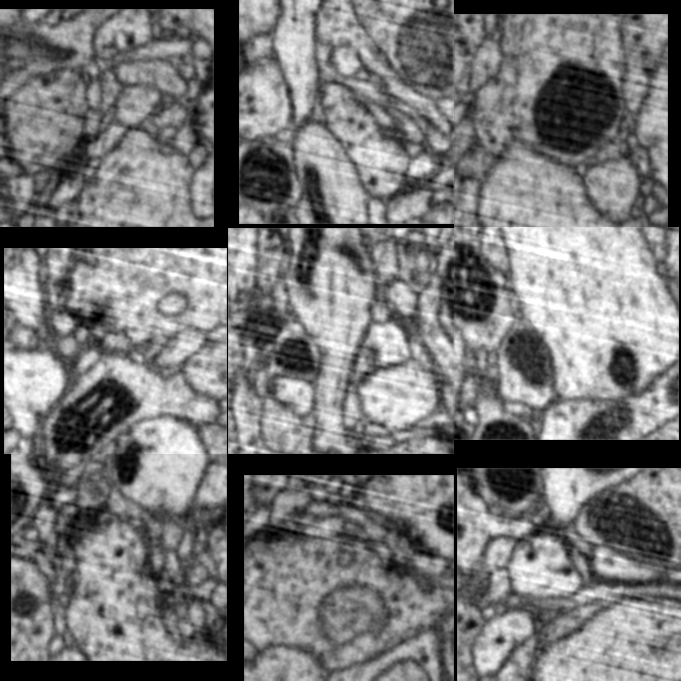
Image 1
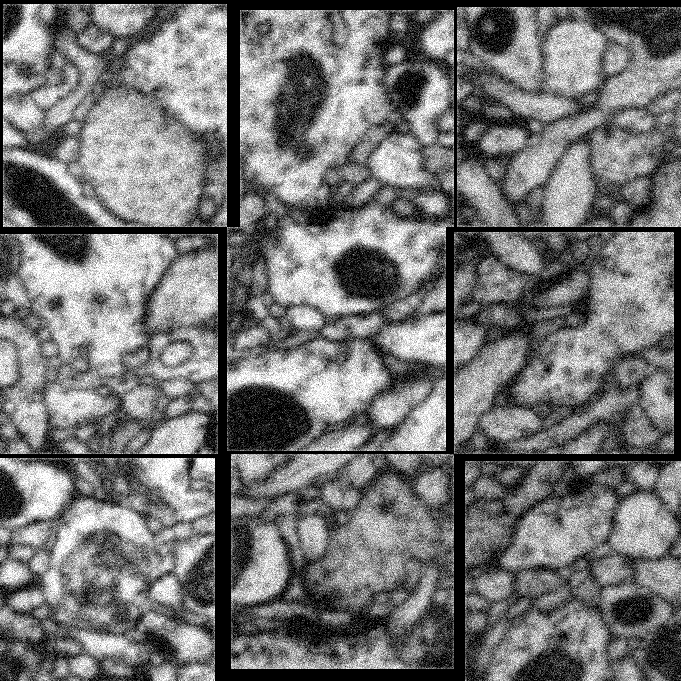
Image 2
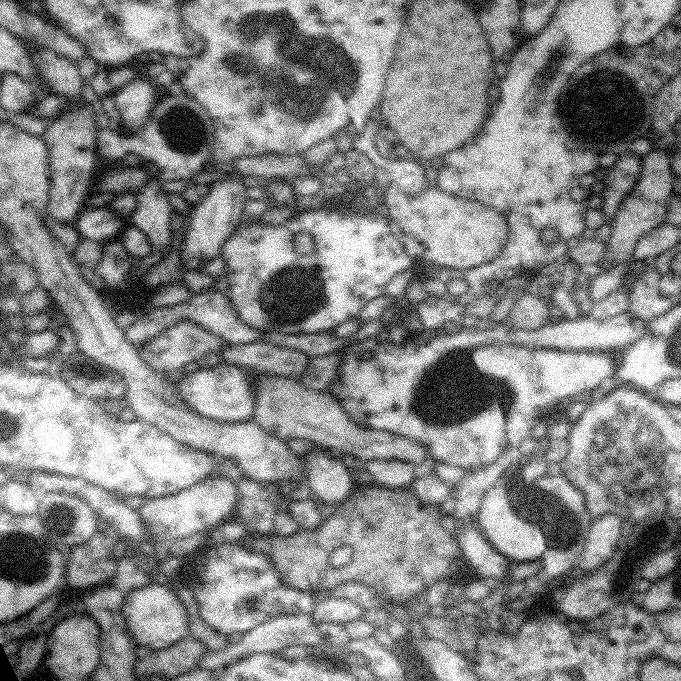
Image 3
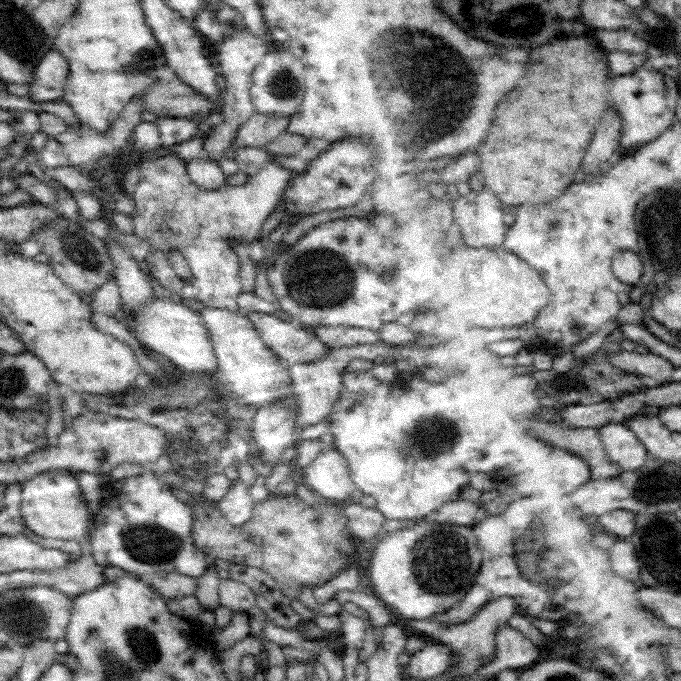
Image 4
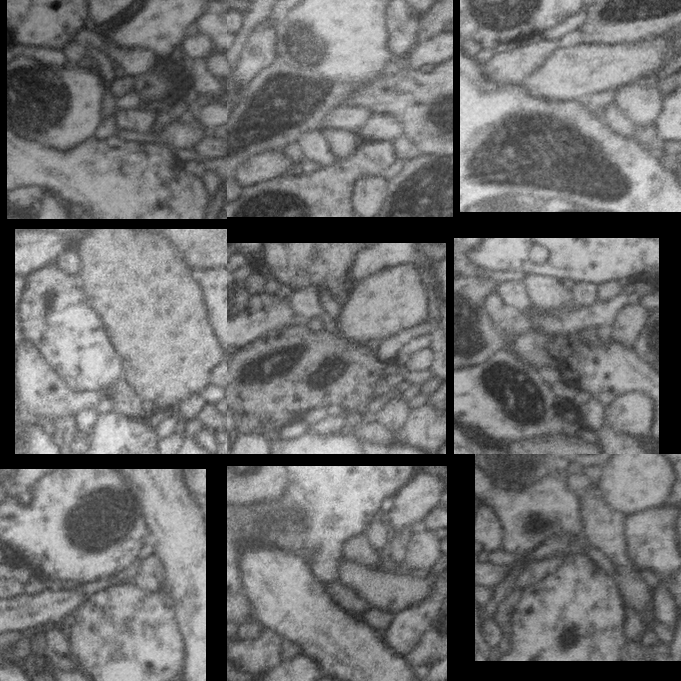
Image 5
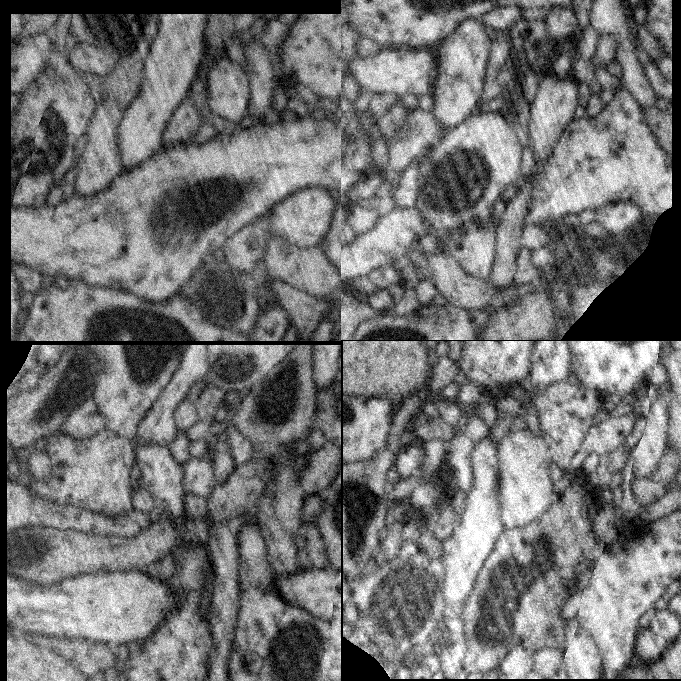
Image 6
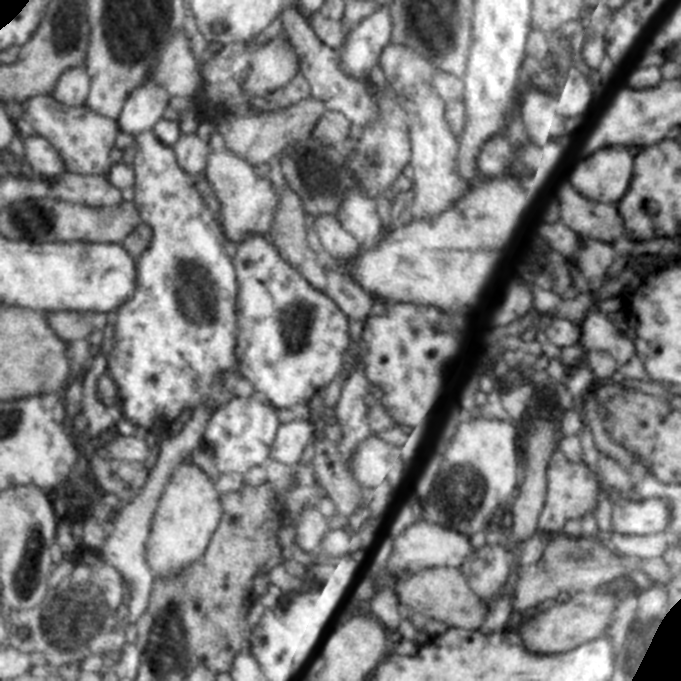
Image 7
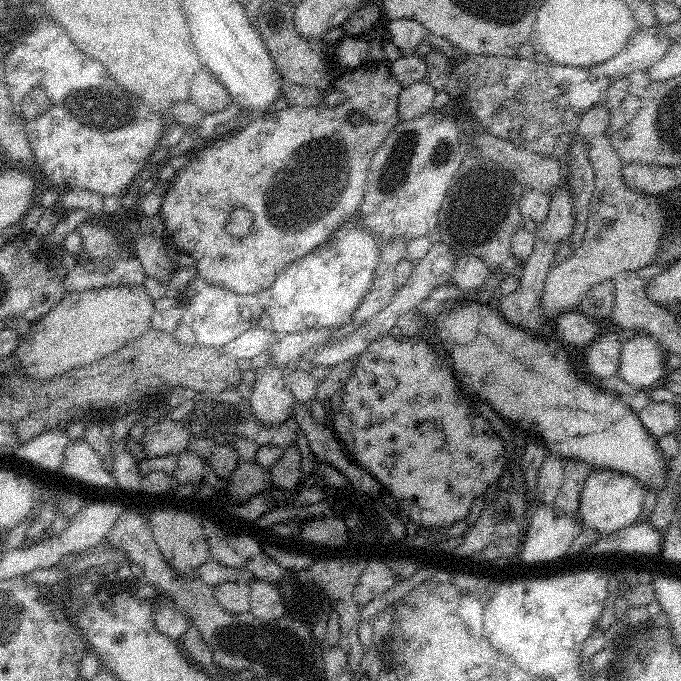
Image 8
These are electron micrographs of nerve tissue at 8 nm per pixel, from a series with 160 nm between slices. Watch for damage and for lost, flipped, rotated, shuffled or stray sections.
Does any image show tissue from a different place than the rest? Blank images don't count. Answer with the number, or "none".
1

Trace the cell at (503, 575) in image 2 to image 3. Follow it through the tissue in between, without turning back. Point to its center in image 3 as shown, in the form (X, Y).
(335, 610)

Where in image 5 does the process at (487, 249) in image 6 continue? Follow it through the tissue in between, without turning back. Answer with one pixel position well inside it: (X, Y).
(631, 414)

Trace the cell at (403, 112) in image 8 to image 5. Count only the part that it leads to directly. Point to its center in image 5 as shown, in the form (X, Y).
(424, 551)

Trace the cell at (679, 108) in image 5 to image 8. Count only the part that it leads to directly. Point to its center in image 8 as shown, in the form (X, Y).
(641, 363)

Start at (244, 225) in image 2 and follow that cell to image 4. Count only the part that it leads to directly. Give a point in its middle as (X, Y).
(480, 215)

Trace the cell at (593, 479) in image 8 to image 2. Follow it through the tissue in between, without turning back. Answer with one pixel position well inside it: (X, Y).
(643, 528)

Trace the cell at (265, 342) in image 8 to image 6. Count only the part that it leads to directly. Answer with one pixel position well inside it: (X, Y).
(610, 433)

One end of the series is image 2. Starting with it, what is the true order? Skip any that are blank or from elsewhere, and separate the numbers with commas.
2, 3, 4, 5, 6, 7, 8

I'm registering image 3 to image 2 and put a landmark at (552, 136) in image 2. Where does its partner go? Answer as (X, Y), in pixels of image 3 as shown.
(68, 239)

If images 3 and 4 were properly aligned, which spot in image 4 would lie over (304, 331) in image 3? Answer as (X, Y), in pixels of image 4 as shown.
(307, 320)

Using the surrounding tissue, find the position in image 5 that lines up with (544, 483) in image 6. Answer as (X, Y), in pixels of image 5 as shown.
(374, 330)

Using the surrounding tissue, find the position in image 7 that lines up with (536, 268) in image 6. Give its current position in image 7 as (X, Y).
(545, 592)

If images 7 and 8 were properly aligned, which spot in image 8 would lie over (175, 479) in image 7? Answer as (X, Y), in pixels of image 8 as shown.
(146, 287)

